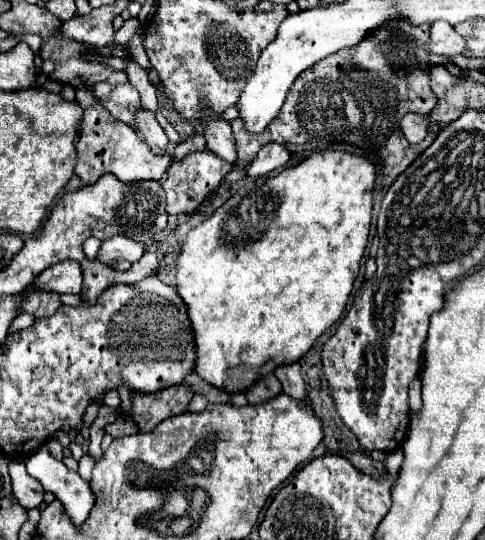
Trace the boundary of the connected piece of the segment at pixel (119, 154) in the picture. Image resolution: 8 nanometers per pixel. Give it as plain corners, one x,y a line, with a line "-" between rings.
77,87
75,89
75,99
79,105
87,107
83,121
81,121
81,135
77,139
77,167
75,175
83,181
83,185
93,185
99,177
105,173
115,175
121,183
131,183
131,181
147,181
155,179
161,181
167,167
171,165
171,157
155,157
151,149
141,141
141,137
125,123
115,119
95,97
95,93
87,87

